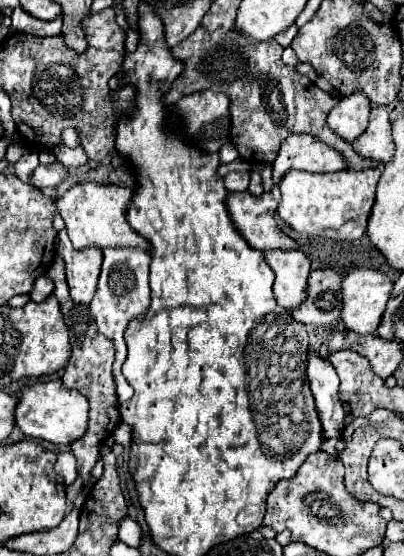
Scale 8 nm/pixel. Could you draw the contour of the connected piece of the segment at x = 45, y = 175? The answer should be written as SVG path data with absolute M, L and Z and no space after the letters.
M54 161L54 163L48 163L48 165L38 165L34 169L32 185L38 187L38 189L58 187L66 177L68 177L68 169L60 161Z

